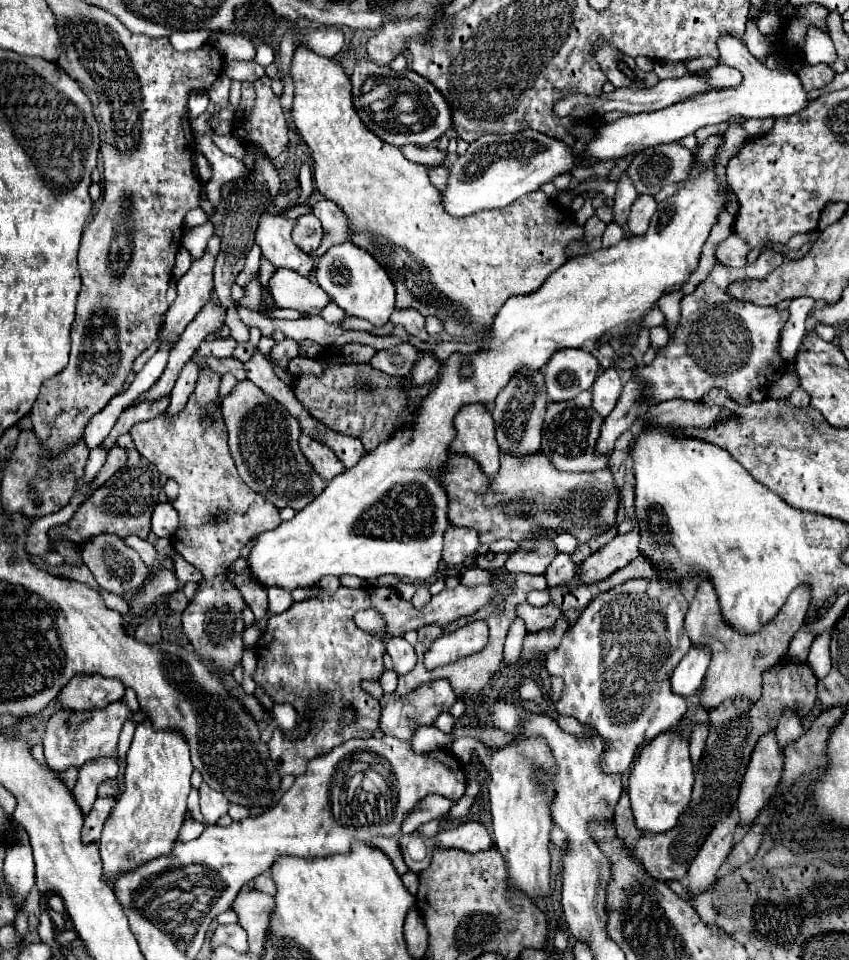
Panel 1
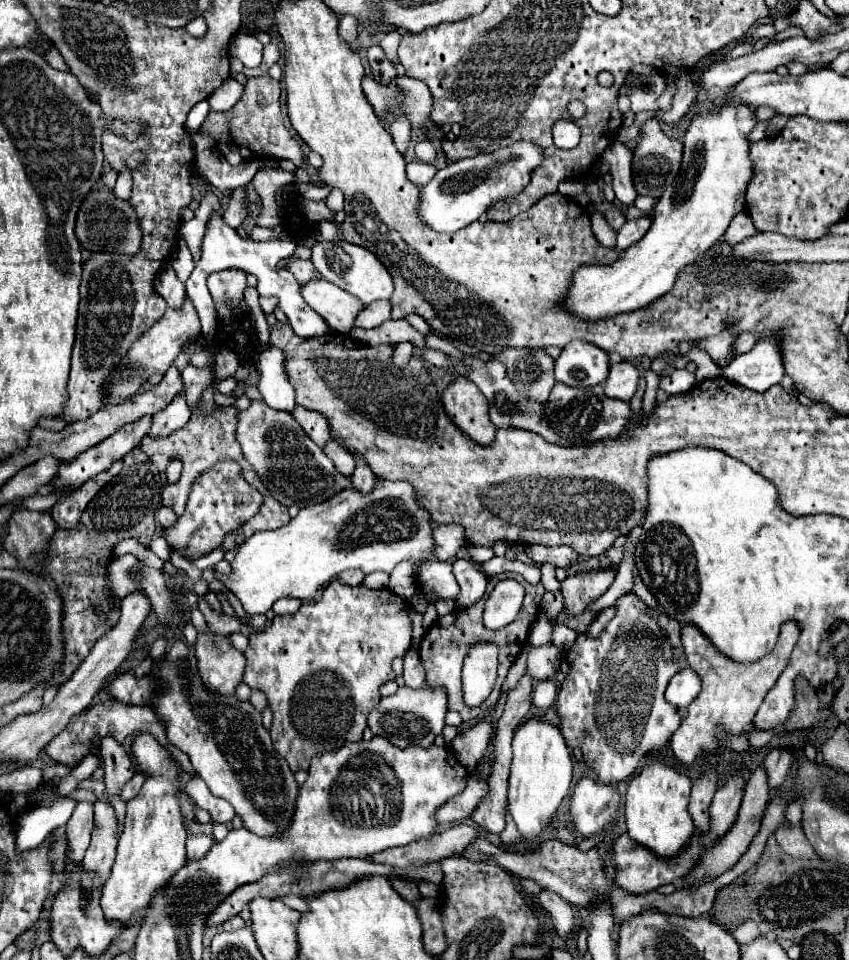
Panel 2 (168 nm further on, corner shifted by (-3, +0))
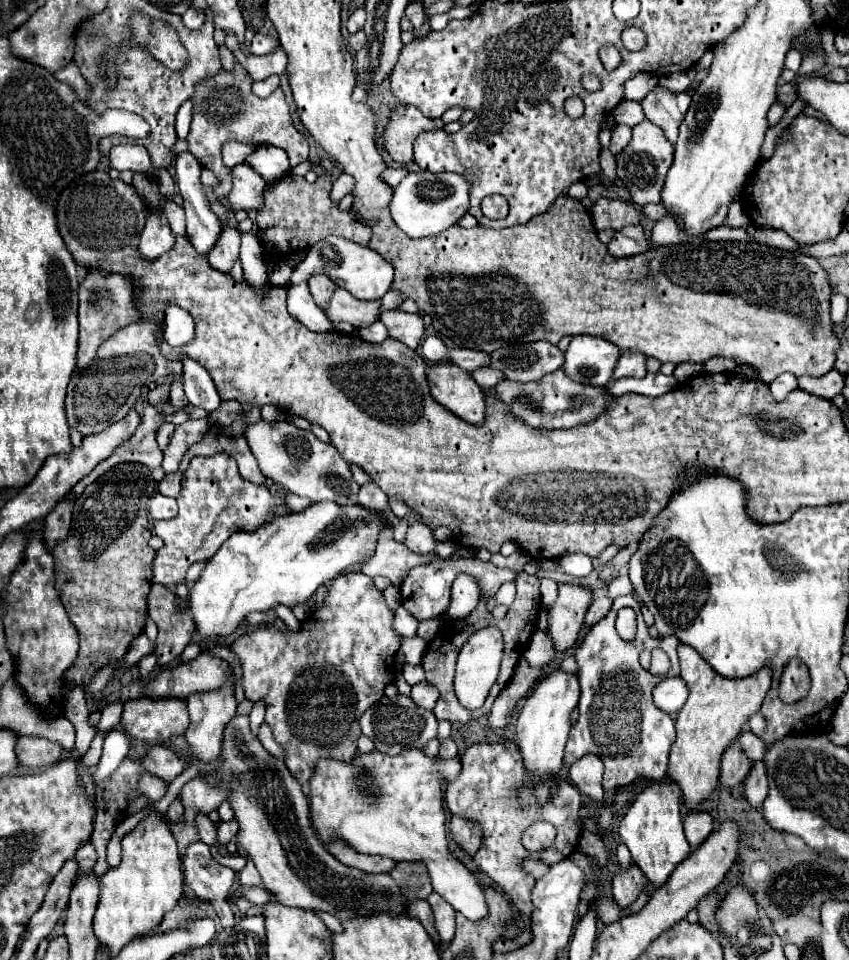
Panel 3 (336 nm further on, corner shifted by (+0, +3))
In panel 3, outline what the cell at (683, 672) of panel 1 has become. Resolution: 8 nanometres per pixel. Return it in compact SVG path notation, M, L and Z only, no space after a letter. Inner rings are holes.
M681 677L663 679L653 689L653 703L657 709L665 711L667 715L675 715L683 707L687 693L689 689L685 687L685 681Z

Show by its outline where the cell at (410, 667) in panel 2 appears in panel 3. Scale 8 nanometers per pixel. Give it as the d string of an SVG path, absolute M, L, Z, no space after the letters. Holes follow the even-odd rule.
M423 681L423 683L413 685L411 697L413 697L413 701L415 701L419 707L433 711L433 707L435 707L435 703L437 703L437 699L439 699L439 691L437 691L437 687L431 687L427 681Z

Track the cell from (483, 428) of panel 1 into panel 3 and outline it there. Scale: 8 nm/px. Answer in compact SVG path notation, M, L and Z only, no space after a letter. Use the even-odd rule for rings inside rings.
M443 363L427 369L427 383L431 397L471 425L485 419L485 395L475 379L457 365Z

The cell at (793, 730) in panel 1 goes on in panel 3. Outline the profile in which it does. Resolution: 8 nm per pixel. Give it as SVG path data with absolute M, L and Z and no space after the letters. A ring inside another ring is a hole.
M755 761L753 769L749 771L745 785L743 785L743 797L747 799L747 803L751 807L761 807L767 791L769 791L769 783L767 783L767 775L765 775L765 765L763 765L763 761Z

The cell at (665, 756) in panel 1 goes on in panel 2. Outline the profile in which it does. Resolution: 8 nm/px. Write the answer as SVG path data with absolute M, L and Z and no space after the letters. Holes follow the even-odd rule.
M650 760L638 776L632 778L626 792L626 826L634 842L650 846L654 854L672 856L692 836L694 822L688 812L692 782L660 760Z

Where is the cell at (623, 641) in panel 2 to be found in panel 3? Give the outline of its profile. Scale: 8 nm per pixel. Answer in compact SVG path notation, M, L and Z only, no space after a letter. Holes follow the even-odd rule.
M625 595L615 599L613 609L601 619L597 625L589 629L583 643L575 649L575 659L579 665L577 677L581 685L579 699L579 721L573 725L567 747L565 747L565 763L571 765L587 753L601 757L605 763L603 773L603 789L611 791L617 787L627 787L635 779L645 777L649 781L663 781L667 771L669 749L675 741L675 721L665 715L661 709L653 705L651 691L665 677L679 675L679 659L677 659L679 641L673 637L651 639L641 607L633 595ZM621 607L631 607L637 613L637 639L623 641L615 633L615 617ZM643 649L663 649L669 655L671 667L665 675L653 675L639 665L639 653Z

